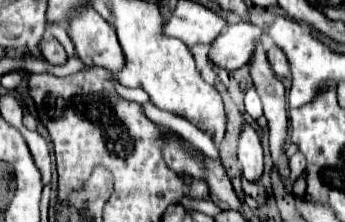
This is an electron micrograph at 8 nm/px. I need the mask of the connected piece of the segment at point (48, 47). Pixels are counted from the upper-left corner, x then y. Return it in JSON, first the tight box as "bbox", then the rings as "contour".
{"bbox":[40,38,68,66],"contour":[[[46,38],[46,40],[42,40],[40,48],[42,48],[42,52],[44,52],[44,58],[46,58],[50,64],[60,66],[60,64],[64,64],[64,62],[68,60],[66,50],[62,48],[62,44],[60,44],[56,38]]]}

